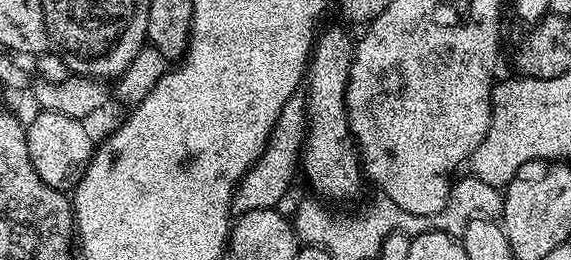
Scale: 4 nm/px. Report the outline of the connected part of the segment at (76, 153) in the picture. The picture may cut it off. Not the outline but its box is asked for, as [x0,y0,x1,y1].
[26,111,95,192]

